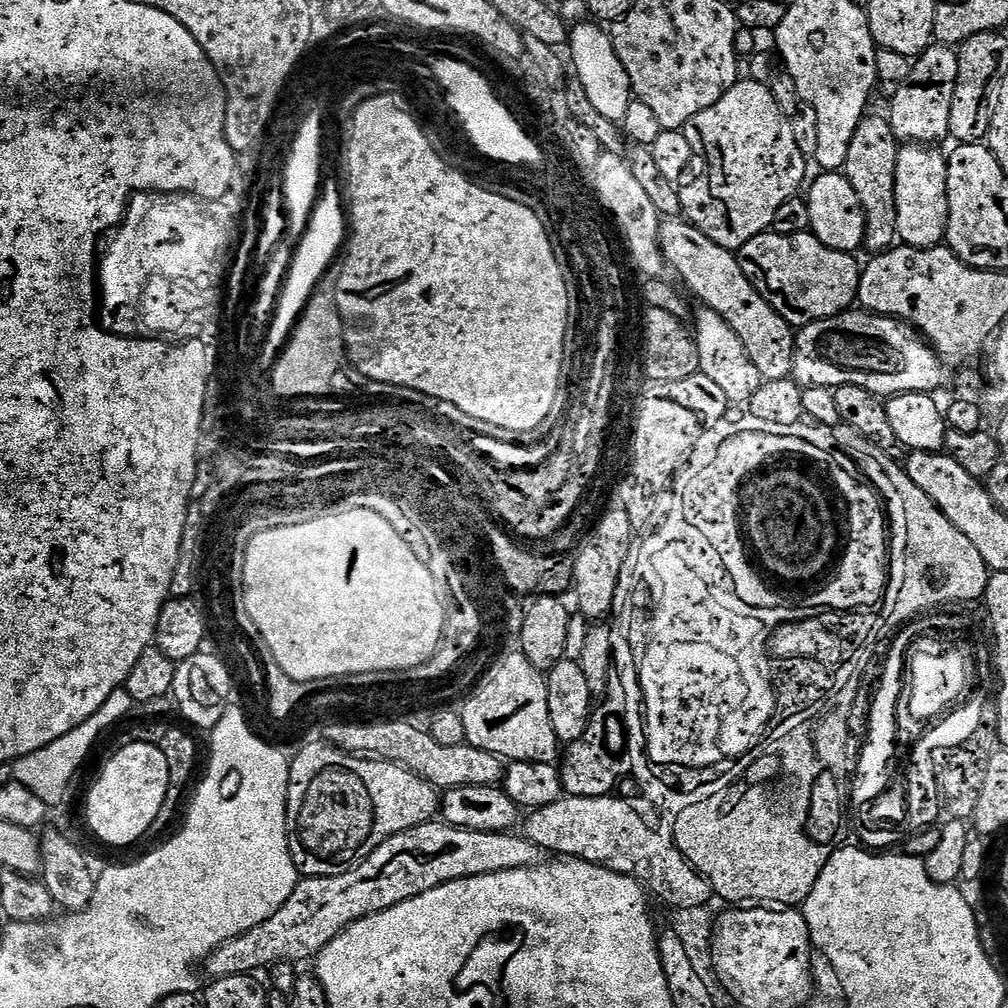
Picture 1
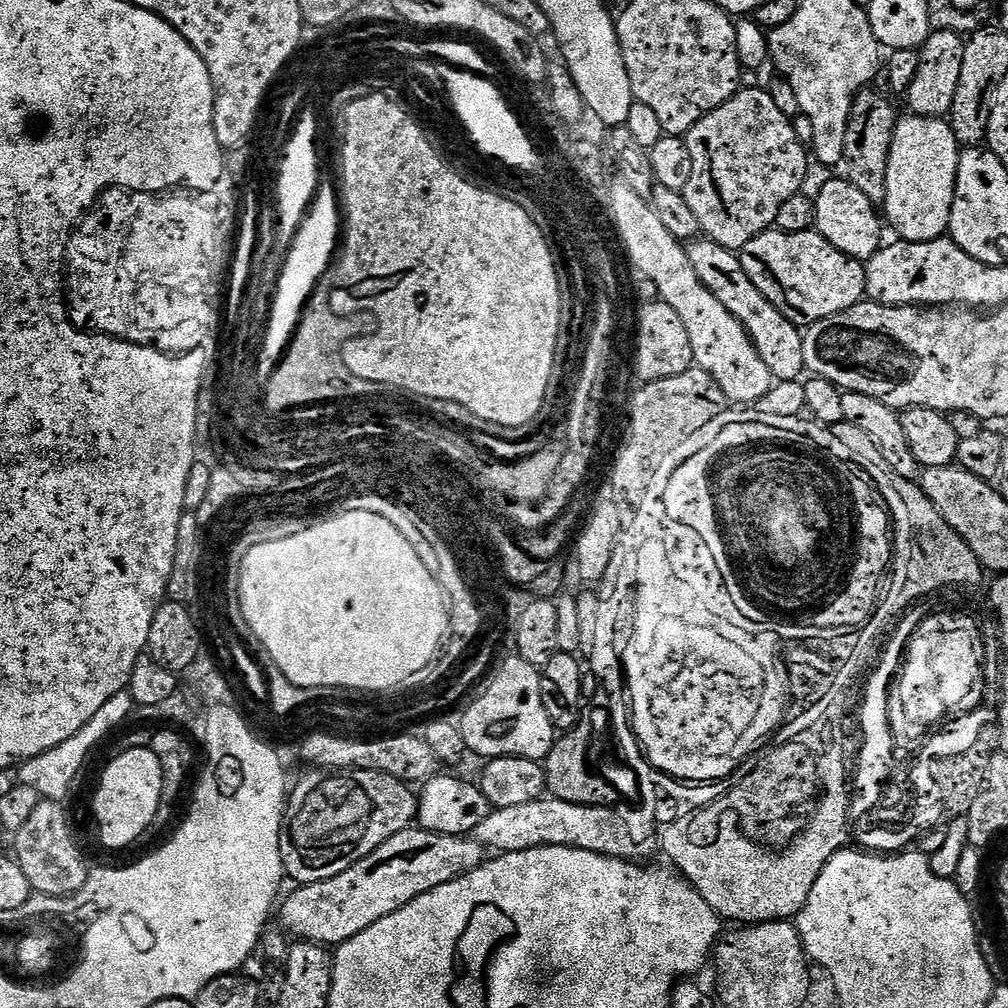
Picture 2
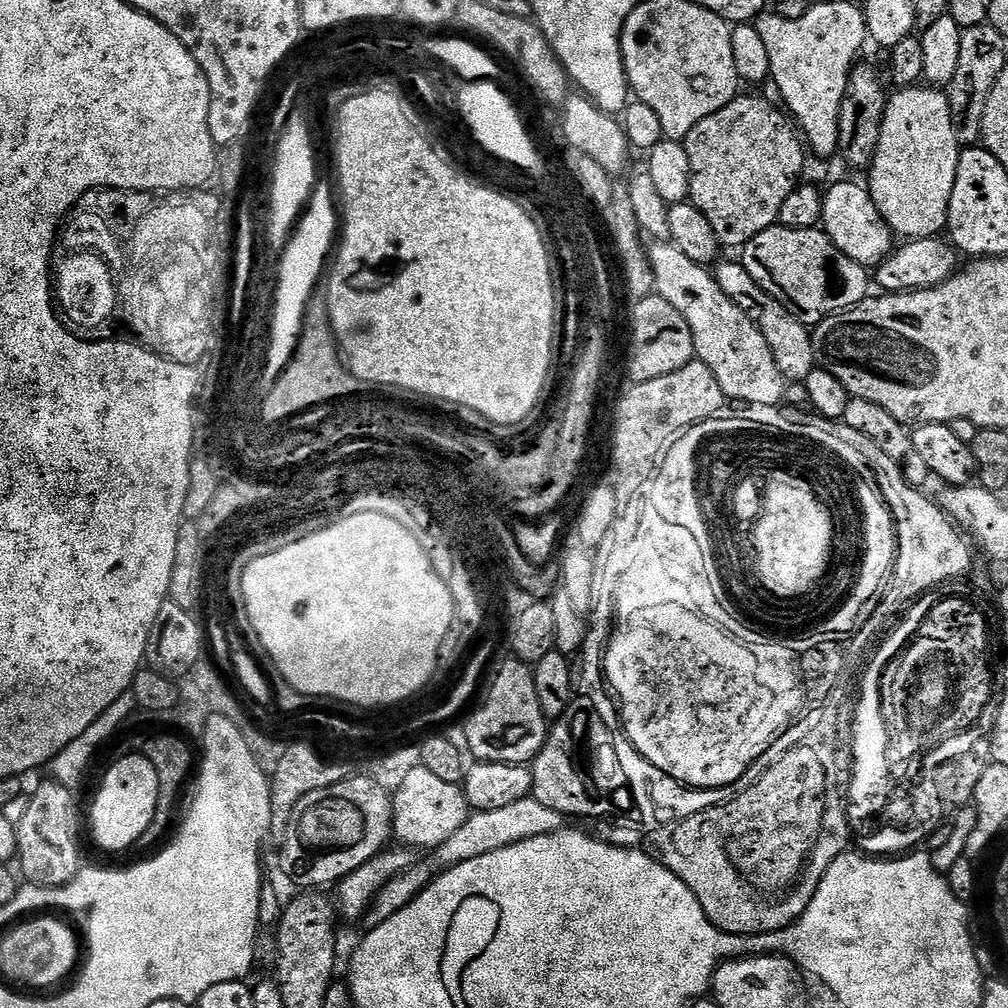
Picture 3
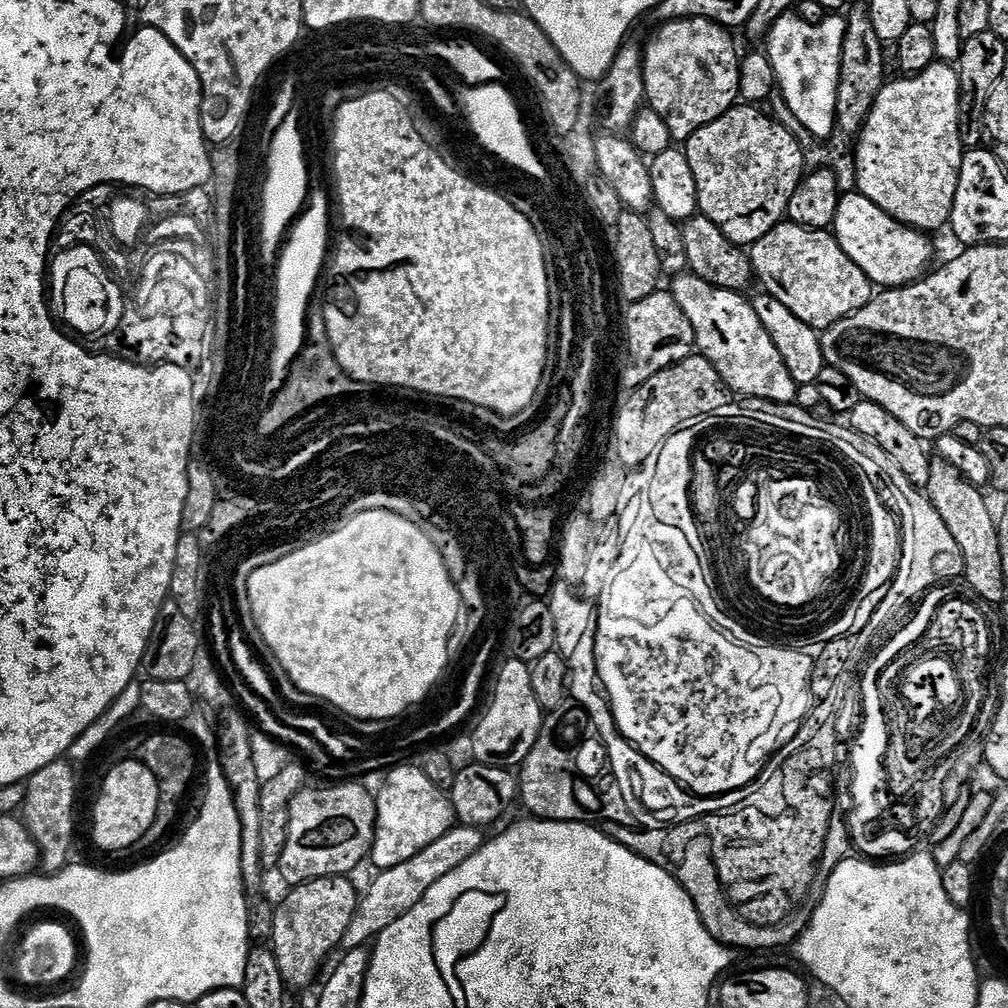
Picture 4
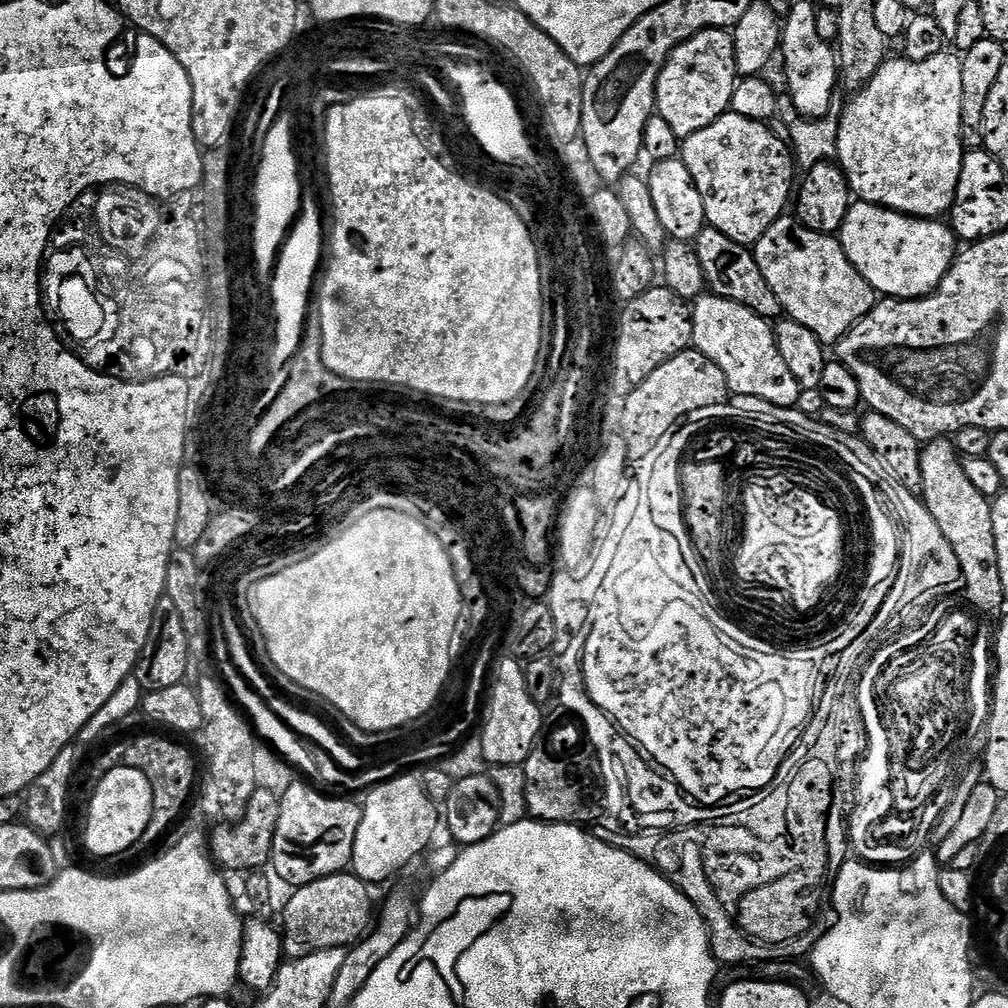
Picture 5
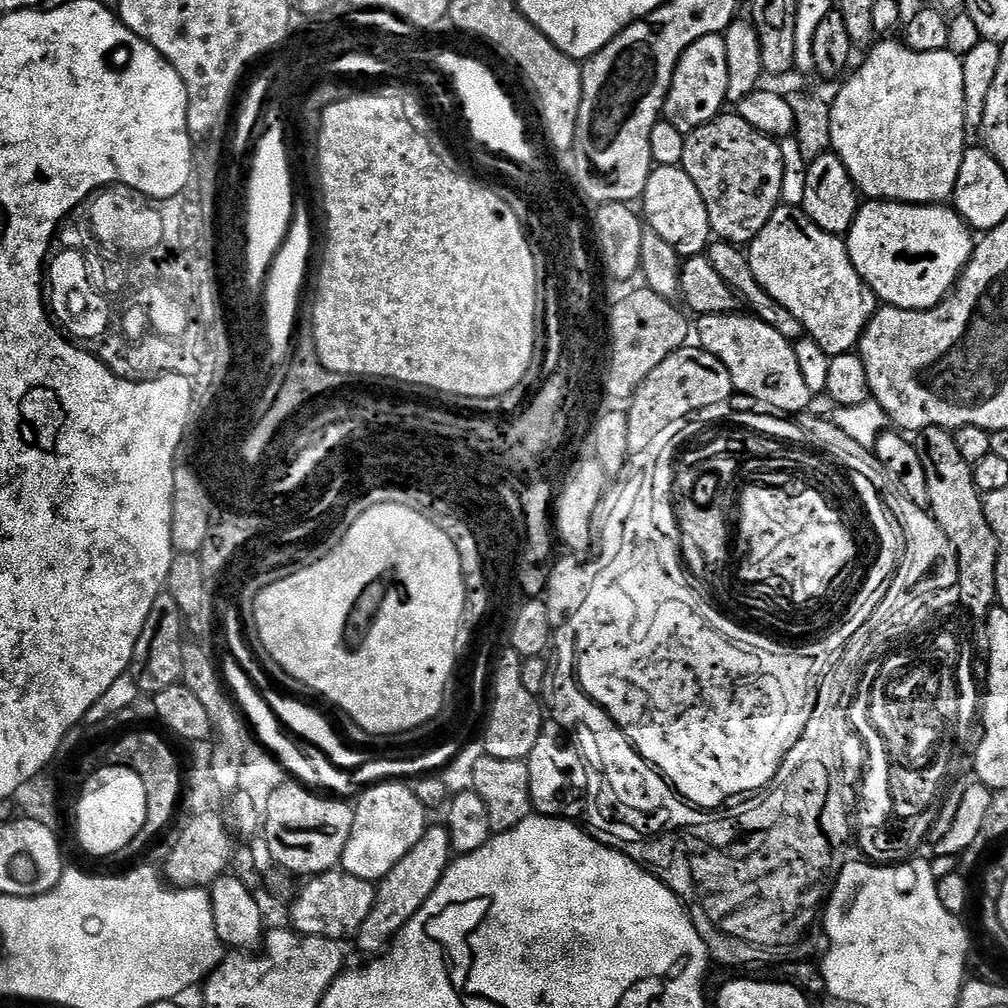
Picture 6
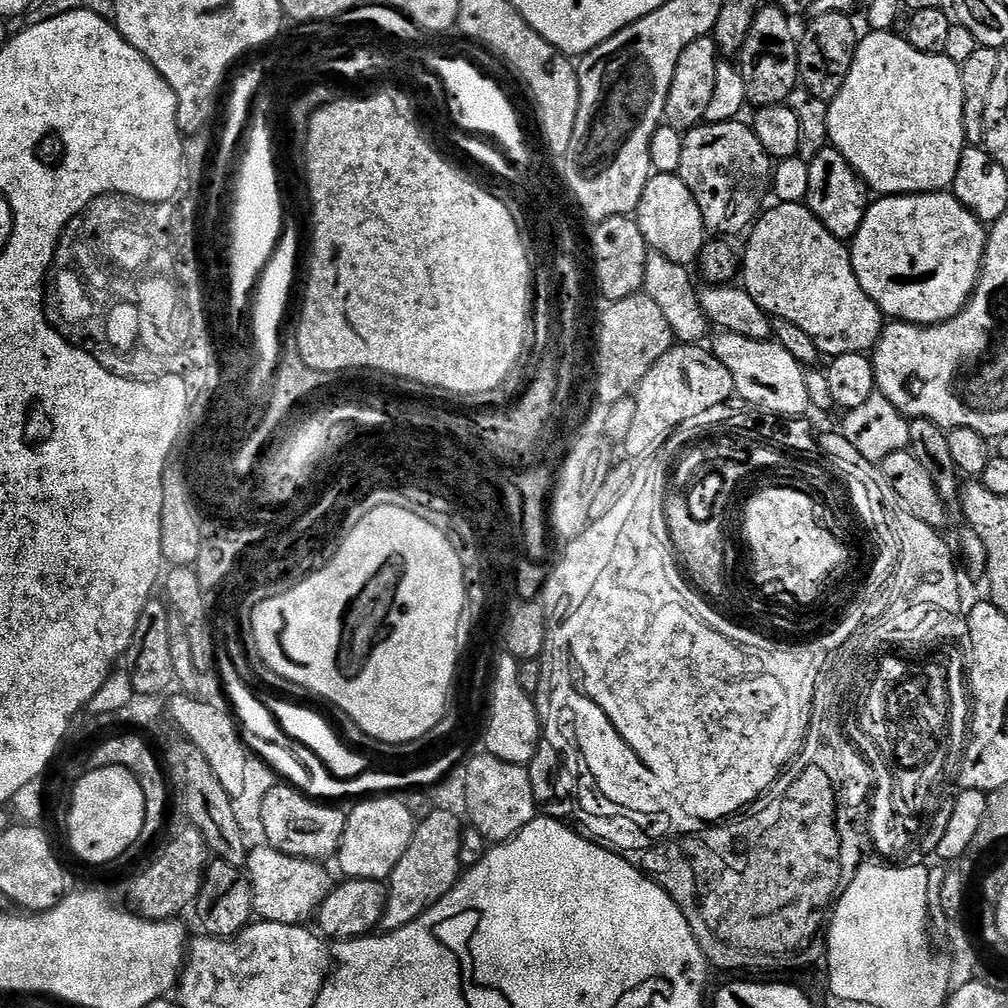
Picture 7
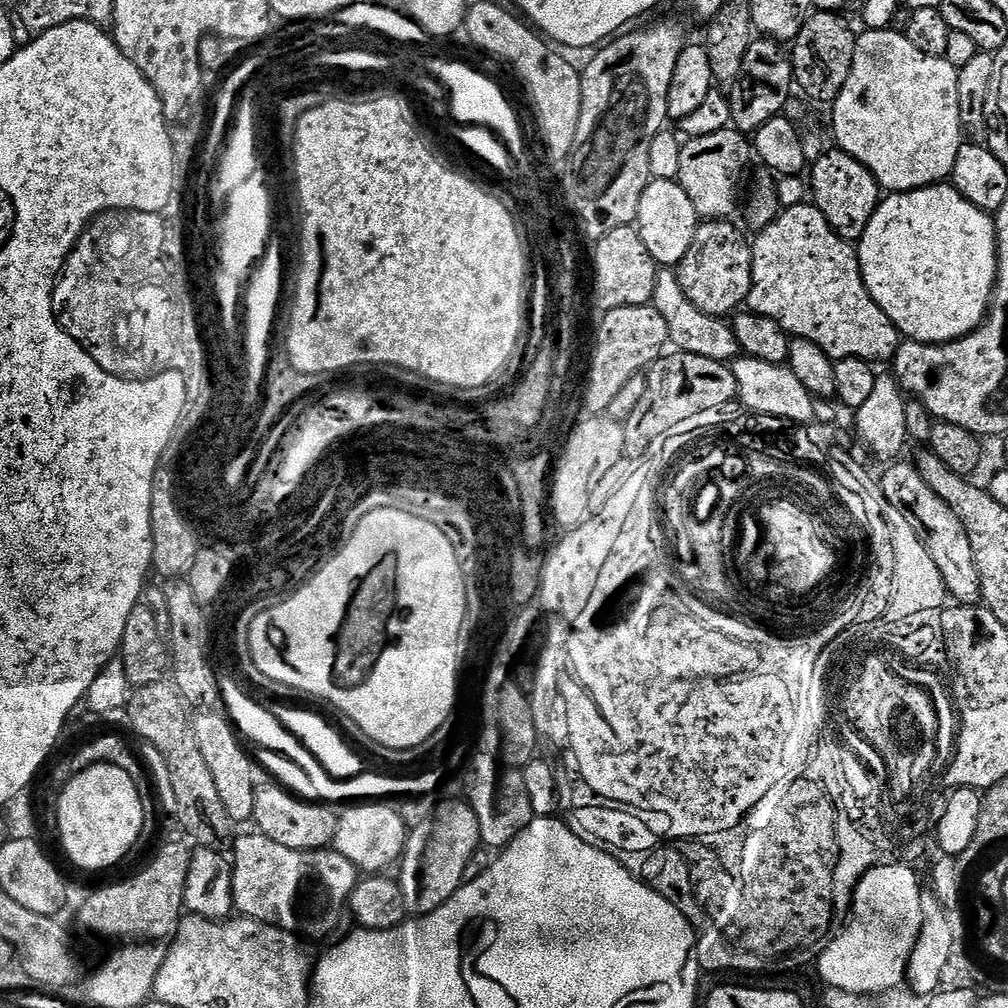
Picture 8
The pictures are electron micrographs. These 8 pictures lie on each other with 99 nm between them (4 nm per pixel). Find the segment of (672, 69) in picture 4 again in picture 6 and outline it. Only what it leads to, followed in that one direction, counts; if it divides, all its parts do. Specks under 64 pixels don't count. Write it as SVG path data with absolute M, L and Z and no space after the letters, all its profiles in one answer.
M723 35L707 36L689 46L676 63L662 116L670 122L670 126L687 134L706 126L715 116L721 115L725 111L727 99L728 75L724 38Z

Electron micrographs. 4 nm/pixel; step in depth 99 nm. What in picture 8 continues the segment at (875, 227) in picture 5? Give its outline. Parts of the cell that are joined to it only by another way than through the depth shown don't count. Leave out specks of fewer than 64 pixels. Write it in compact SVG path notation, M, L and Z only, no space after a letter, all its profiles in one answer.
M941 182L931 184L929 188L916 188L912 192L893 192L885 195L859 238L858 255L866 290L872 295L874 302L878 302L881 310L888 315L890 322L894 322L901 337L916 340L920 344L949 344L952 340L971 336L983 324L992 302L992 294L996 291L997 272L1000 269L1000 257L996 247L996 222L989 213L971 204L957 188L952 187L951 183Z

